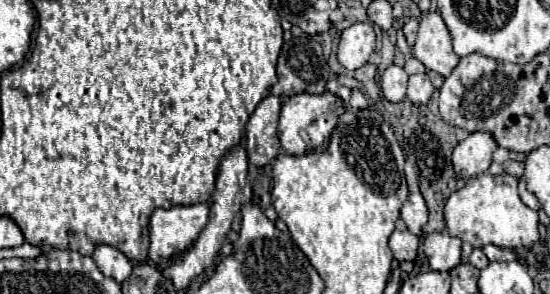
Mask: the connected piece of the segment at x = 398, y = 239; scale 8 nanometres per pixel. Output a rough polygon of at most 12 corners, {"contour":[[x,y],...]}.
{"contour":[[399,220],[389,246],[399,262],[415,260],[419,238]]}

